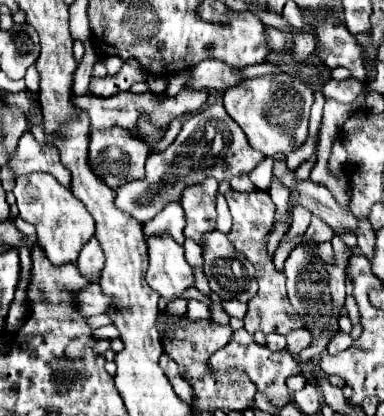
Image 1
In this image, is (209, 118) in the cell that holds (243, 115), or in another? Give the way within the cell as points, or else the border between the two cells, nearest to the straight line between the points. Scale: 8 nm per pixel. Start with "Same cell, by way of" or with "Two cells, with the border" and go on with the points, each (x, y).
Two cells, with the border (222, 103), (227, 114), (239, 124), (241, 130), (245, 133), (250, 147), (258, 150), (266, 157)

